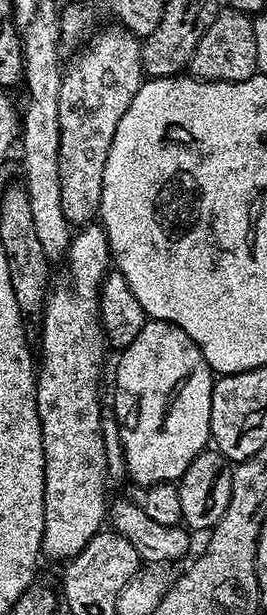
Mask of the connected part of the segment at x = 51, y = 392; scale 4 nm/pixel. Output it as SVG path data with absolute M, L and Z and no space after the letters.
M94 222L81 227L72 233L72 240L69 244L67 259L64 261L65 283L54 283L49 290L49 297L45 299L45 312L41 316L39 331L41 331L41 352L39 348L39 359L36 361L37 369L37 409L39 410L39 422L41 423L41 437L43 438L43 454L45 455L45 529L43 530L43 542L41 551L53 560L64 562L70 560L91 538L102 531L107 520L107 499L105 500L105 484L109 480L107 470L107 457L104 450L103 430L100 429L100 390L103 381L101 367L105 364L105 352L107 353L107 341L105 332L101 328L101 283L105 280L106 272L111 268L111 257L109 254L109 243L107 234L100 223Z

